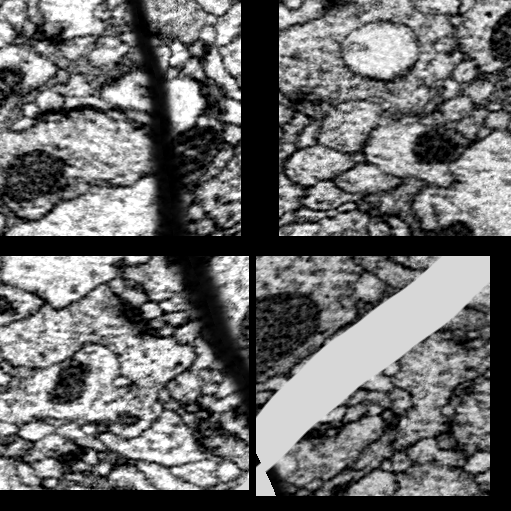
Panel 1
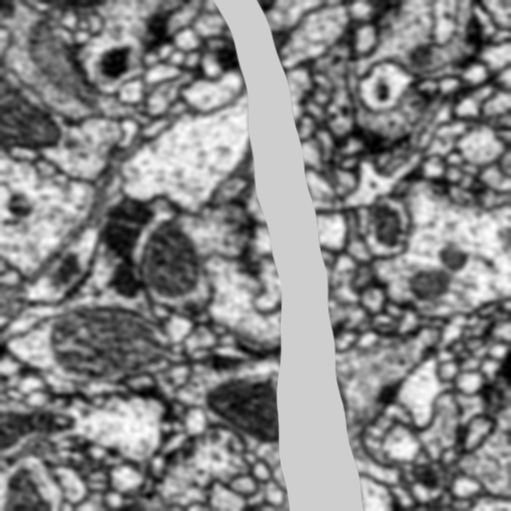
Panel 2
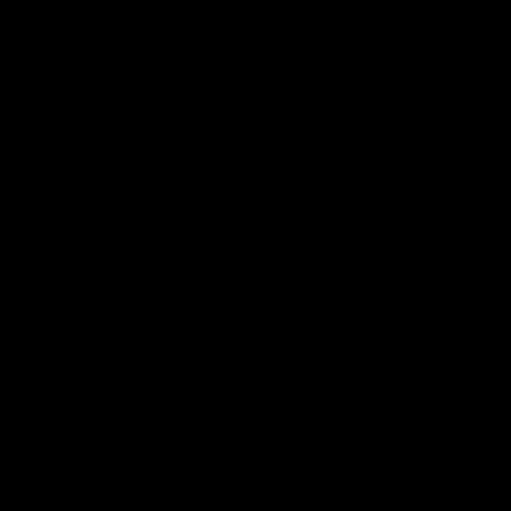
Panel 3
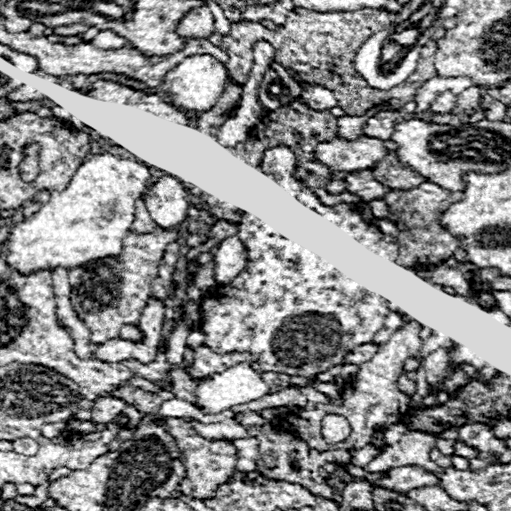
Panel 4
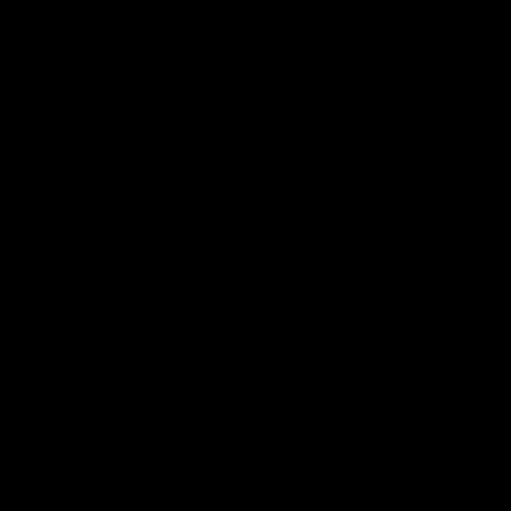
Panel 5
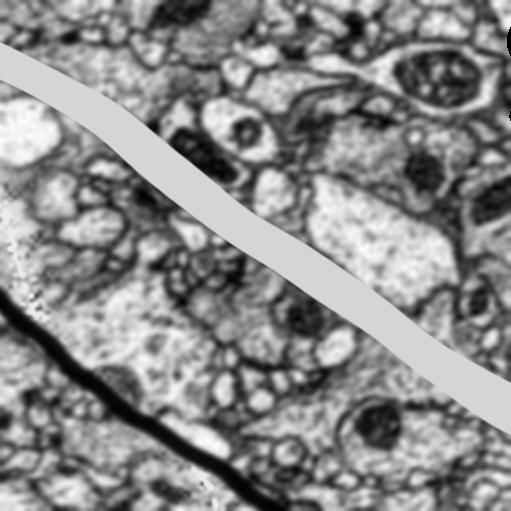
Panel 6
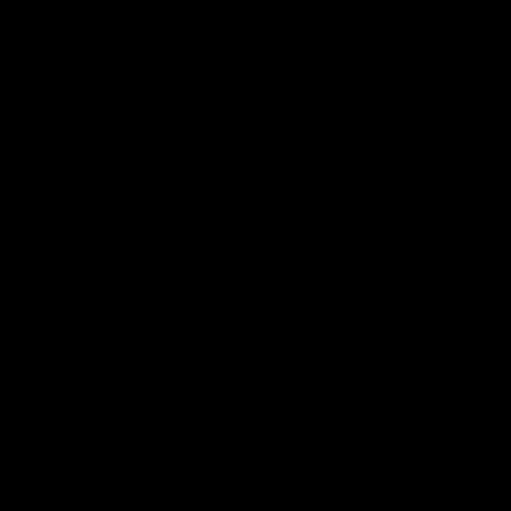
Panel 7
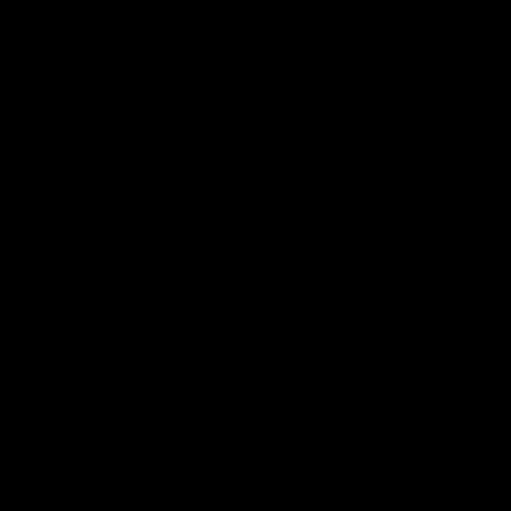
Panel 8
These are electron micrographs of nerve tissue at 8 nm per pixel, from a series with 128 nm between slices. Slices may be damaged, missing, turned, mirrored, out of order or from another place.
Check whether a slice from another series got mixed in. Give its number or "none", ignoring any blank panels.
none

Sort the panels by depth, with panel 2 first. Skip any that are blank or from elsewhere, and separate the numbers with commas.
2, 4, 6, 1

